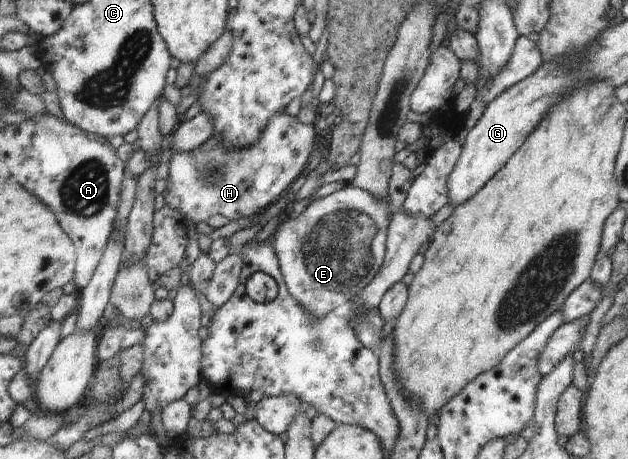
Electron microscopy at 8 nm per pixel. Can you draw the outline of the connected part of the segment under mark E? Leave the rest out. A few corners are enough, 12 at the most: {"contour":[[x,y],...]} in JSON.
{"contour":[[346,185],[271,237],[313,318],[374,280],[392,207]]}

